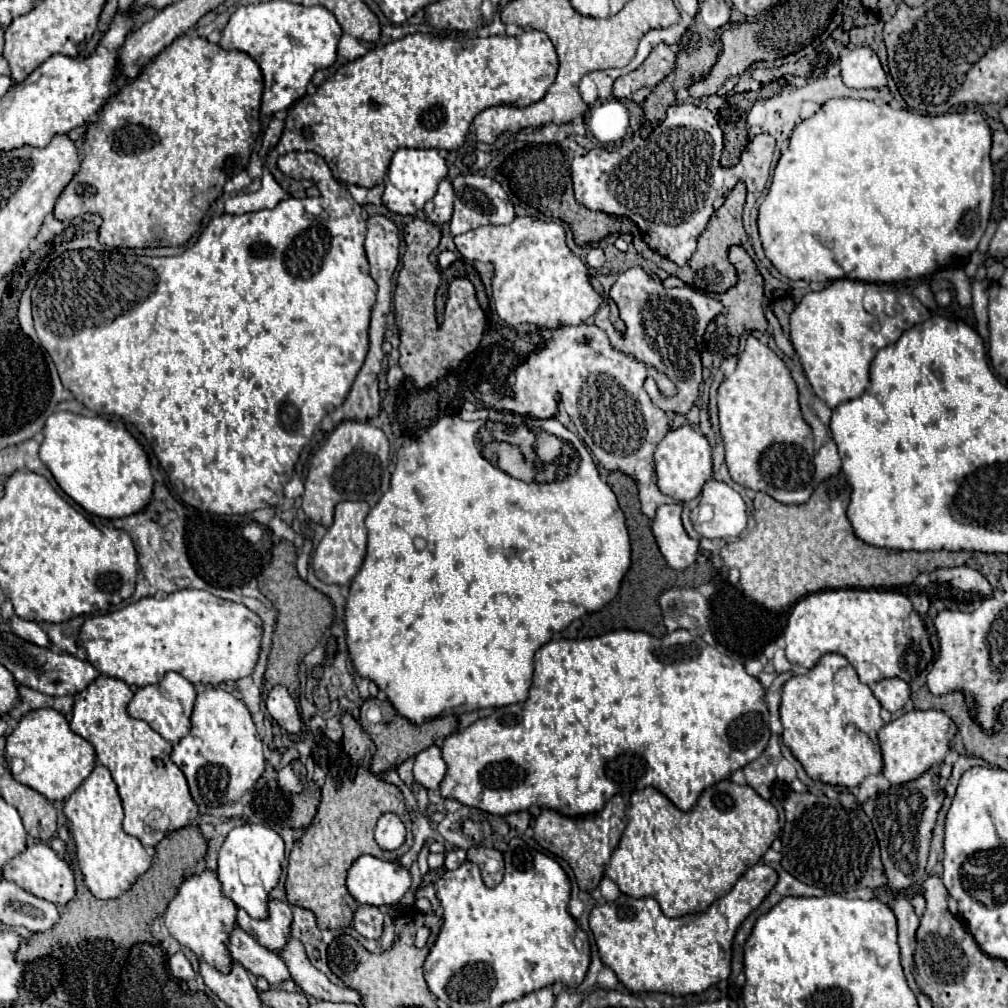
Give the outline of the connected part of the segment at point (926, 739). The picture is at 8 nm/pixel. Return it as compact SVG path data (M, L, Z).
M911 710L897 720L891 720L879 730L879 742L883 752L883 776L891 784L905 784L919 778L931 768L943 764L949 744L957 734L957 724L941 710Z

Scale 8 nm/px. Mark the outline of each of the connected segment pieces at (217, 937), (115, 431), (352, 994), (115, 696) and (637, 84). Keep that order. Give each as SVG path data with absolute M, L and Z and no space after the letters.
M201 870L193 878L185 880L177 896L169 902L167 912L163 914L169 934L185 948L193 950L203 962L217 968L223 974L229 974L233 958L229 952L229 934L237 922L237 906L221 894L221 884L215 872Z
M55 412L47 418L43 428L45 440L41 444L41 460L51 470L53 478L61 486L61 490L71 496L79 506L83 506L89 514L101 518L125 518L131 514L143 512L153 498L153 474L149 466L149 458L143 446L133 438L123 420L119 418L103 418L103 416L81 416L73 412Z
M297 938L289 940L289 948L285 948L285 952L281 952L281 958L289 966L293 982L297 986L301 986L305 994L309 994L317 1000L351 1002L351 1004L361 1006L361 994L355 988L333 984L323 972L319 972L305 956L303 944Z
M99 676L87 686L87 690L77 694L71 730L93 744L97 760L109 768L113 780L117 782L125 808L125 832L137 836L147 848L153 848L167 832L191 824L199 810L189 796L189 786L183 772L169 758L173 746L147 722L127 714L127 704L131 698L133 690L129 684L119 678Z
M657 44L649 58L641 64L641 68L637 68L635 72L617 78L615 86L613 86L613 94L615 98L623 100L623 98L631 98L631 94L643 86L647 88L655 88L665 76L669 76L675 68L675 52L667 46L667 44Z

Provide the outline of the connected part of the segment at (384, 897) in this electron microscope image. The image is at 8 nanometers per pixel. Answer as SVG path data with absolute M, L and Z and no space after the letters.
M361 856L349 868L347 888L359 904L397 904L411 888L411 872L397 862Z

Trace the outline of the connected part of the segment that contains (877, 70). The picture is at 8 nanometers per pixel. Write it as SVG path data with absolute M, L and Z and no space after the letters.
M867 46L841 54L841 76L849 88L883 88L887 84L879 56Z

